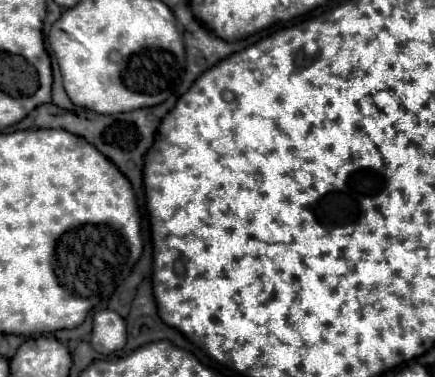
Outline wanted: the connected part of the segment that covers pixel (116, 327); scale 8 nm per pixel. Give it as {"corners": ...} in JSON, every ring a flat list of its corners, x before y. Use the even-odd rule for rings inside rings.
{"corners":[[97,311,93,317,93,337,91,345,101,355,111,355,119,349,123,349,127,341,125,333,125,321,115,311]]}

